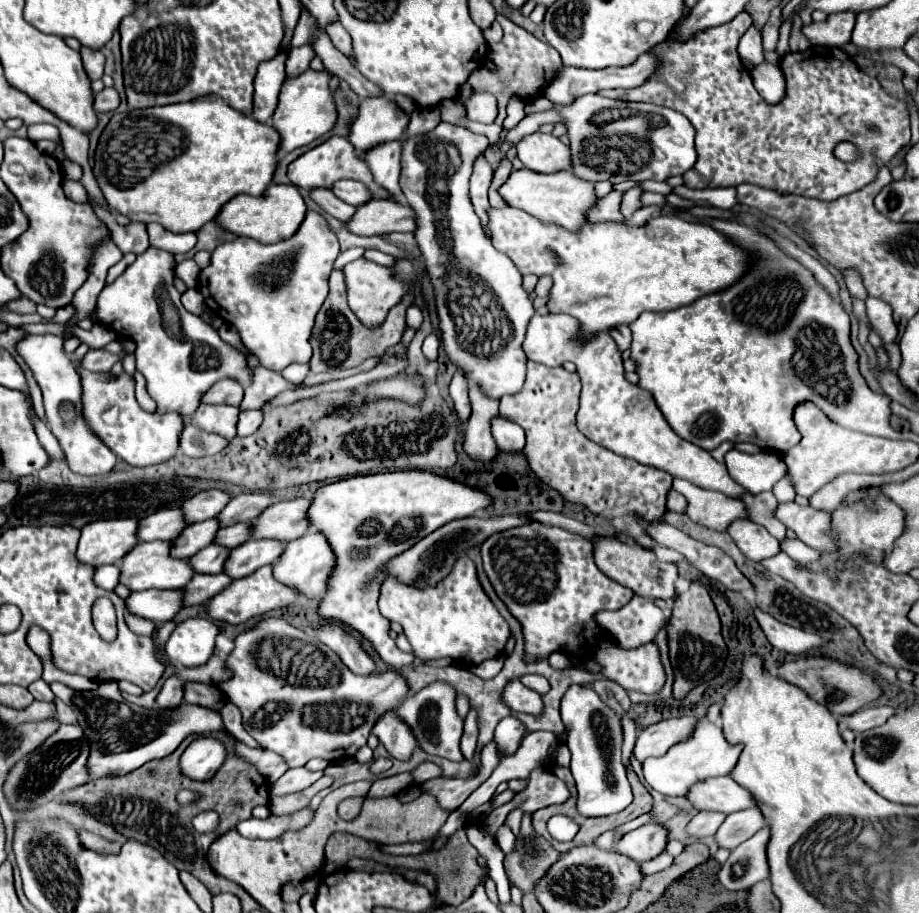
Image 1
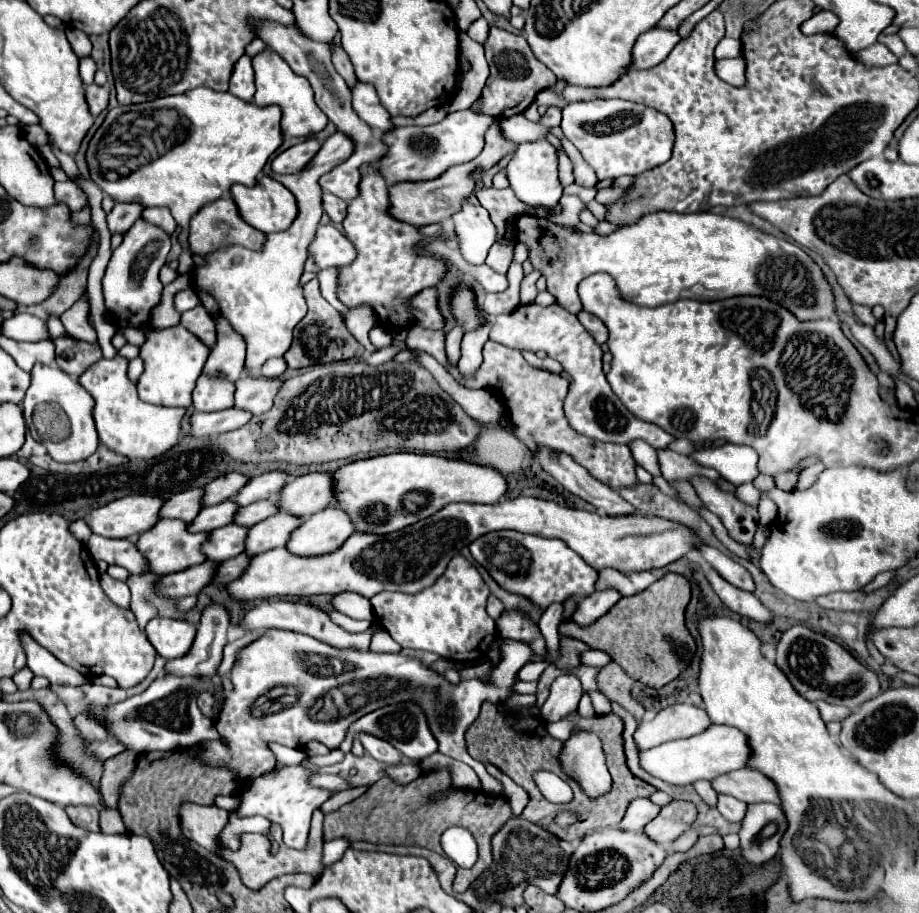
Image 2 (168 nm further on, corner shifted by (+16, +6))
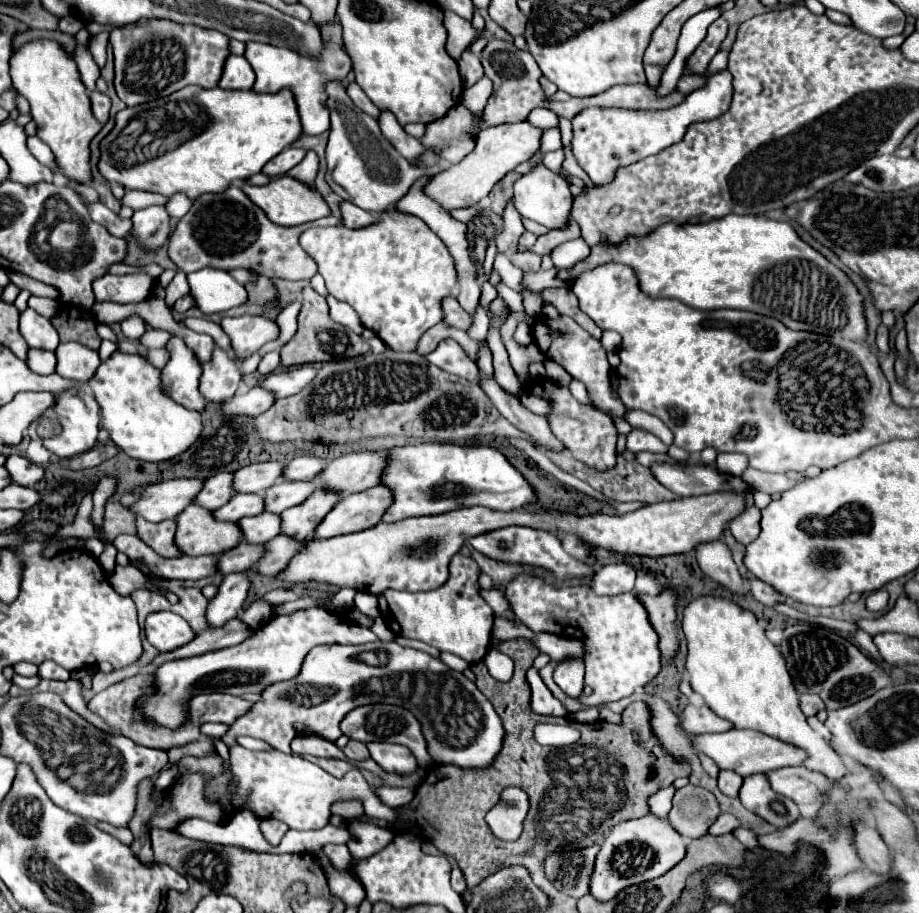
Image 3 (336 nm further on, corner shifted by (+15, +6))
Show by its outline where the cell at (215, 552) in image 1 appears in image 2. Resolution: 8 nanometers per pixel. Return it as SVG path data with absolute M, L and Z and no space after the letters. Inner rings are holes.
M238 523L220 527L220 529L212 531L210 541L204 543L202 551L212 561L232 559L244 551L244 535L246 533L248 533L248 527L240 527Z

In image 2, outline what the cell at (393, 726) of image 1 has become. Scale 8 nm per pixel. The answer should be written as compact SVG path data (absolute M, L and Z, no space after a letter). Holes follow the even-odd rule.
M362 733L358 739L360 739L360 743L364 745L364 749L366 749L376 761L380 761L380 763L384 763L384 765L398 765L398 763L402 761L402 755L400 755L390 743L382 741L382 739L376 739L374 735L366 735L366 733Z

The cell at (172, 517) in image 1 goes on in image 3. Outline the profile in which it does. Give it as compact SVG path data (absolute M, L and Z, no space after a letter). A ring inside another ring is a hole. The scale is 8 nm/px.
M221 473L221 475L213 475L209 477L201 491L197 493L195 497L195 505L207 509L207 511L215 511L217 507L223 507L231 495L233 495L233 489L231 489L231 473Z

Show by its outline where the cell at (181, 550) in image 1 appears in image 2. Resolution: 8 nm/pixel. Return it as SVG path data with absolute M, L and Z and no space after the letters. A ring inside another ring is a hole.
M228 499L228 501L222 501L218 505L212 505L212 507L204 507L200 511L200 515L188 525L190 531L214 531L218 527L224 527L224 525L230 525L236 517L236 511L238 511L238 503Z

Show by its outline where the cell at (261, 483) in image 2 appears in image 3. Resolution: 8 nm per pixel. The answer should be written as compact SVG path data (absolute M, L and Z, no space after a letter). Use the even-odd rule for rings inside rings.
M313 455L295 457L283 469L281 479L287 479L287 481L311 481L313 477L317 477L321 473L321 469L325 467L325 463L327 461L323 461L319 457L313 457Z

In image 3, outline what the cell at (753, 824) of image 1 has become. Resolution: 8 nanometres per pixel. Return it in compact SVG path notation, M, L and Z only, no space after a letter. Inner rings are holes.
M719 771L719 789L723 795L731 797L731 799L737 799L739 797L739 789L741 789L741 783L743 783L743 777L739 775L733 775L733 771Z

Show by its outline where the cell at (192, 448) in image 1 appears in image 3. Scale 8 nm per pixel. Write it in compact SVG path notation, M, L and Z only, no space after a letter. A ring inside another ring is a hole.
M261 387L249 389L245 395L235 395L227 403L221 405L221 413L225 417L257 417L265 413L275 403L273 395Z

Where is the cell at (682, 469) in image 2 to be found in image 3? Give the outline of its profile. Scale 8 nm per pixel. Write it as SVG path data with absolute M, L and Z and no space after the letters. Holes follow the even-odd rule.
M633 429L633 433L627 437L627 449L629 451L651 451L651 453L667 453L667 447L651 433Z

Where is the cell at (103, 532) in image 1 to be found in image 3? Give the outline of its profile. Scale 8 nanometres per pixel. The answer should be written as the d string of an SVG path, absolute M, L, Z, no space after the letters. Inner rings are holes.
M173 479L157 485L145 487L141 497L129 505L133 515L141 515L151 523L159 523L165 519L175 519L201 489L199 479Z

